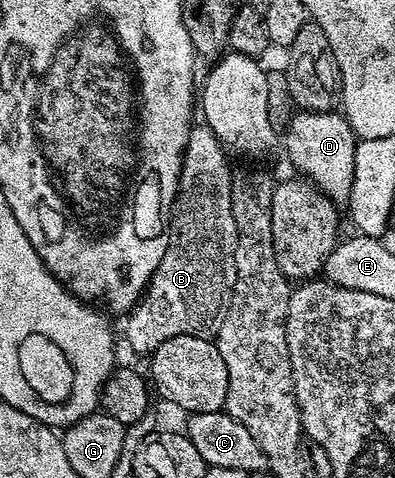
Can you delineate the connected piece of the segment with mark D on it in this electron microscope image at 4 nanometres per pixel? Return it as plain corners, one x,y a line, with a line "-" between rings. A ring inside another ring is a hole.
338,111
294,113
291,125
287,128
287,156
291,164
324,196
336,202
351,199
353,174
355,173
355,145
357,137
347,117

